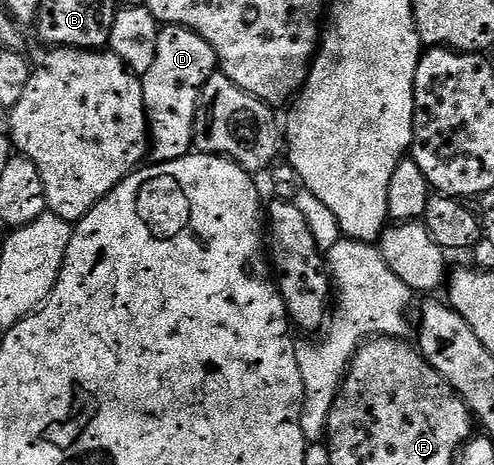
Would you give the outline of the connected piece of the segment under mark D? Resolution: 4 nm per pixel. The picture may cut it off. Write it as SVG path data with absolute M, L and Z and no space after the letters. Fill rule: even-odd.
M164 26L159 33L154 64L142 75L144 111L148 117L148 140L153 163L178 160L193 149L192 133L200 89L218 70L214 48L210 48L202 36L185 26Z

